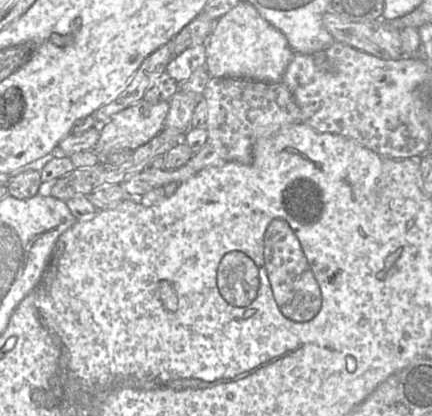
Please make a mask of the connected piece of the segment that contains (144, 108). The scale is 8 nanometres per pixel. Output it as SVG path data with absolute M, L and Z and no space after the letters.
M142 99L130 105L103 126L92 150L98 154L100 162L113 152L136 150L162 131L168 111L168 101L149 103Z

